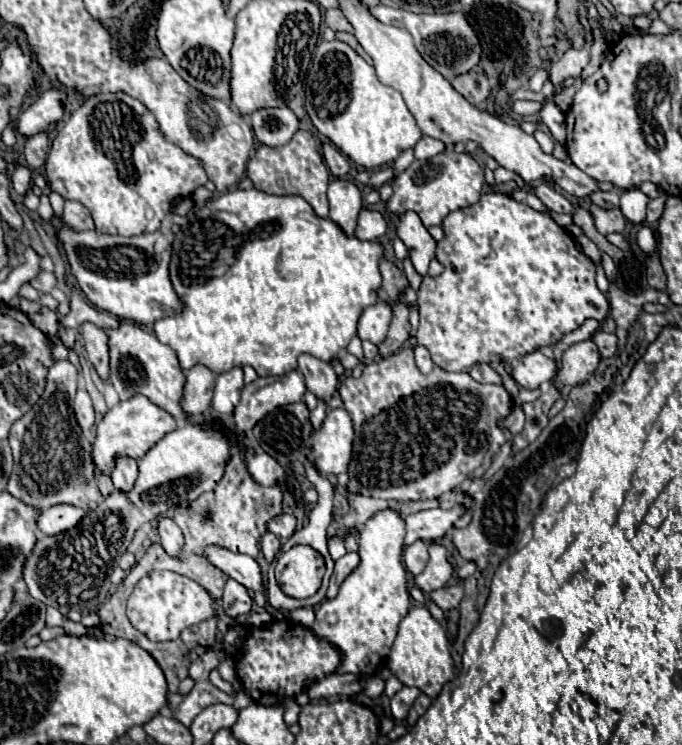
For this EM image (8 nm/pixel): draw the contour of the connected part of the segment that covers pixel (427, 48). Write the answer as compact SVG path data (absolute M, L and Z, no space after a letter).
M378 4L378 6L368 8L368 10L382 24L406 28L412 34L414 44L416 44L418 52L424 56L424 60L428 60L428 64L432 64L448 80L452 76L458 76L460 72L472 70L480 60L480 52L482 52L480 40L478 40L474 28L468 24L466 16L460 14L460 12L452 12L452 14L414 14L414 12L390 8L390 6L384 6L384 4Z

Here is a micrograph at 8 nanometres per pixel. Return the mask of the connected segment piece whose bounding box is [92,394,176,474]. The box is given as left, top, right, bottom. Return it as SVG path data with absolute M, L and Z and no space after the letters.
M140 394L132 396L130 400L120 402L118 406L110 408L106 416L102 418L102 422L98 424L98 442L94 440L92 458L96 460L96 466L100 472L110 474L114 456L124 452L132 458L142 458L160 438L164 438L172 430L176 430L176 420L172 414L152 404L146 396L140 396Z

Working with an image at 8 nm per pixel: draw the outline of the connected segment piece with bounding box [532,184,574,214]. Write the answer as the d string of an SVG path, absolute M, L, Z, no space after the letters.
M538 184L534 190L532 190L540 202L552 210L552 212L566 212L566 214L572 214L572 202L560 192L560 190L554 190L554 186L548 186L548 184Z

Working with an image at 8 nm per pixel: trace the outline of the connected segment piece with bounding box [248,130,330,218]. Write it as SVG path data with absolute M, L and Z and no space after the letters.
M298 130L292 140L280 148L268 148L260 146L248 162L248 178L254 182L254 186L268 194L298 194L314 208L314 212L322 218L328 216L328 200L326 200L326 188L328 188L328 168L322 160L322 154L316 146L316 140L310 132Z

